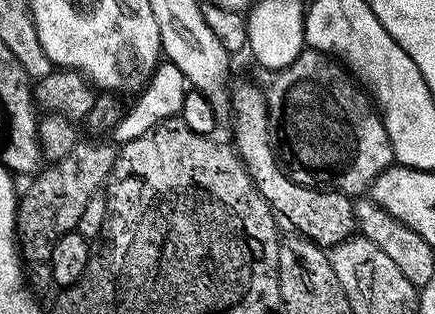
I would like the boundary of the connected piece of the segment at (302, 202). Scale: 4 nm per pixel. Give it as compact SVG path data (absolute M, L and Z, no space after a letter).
M235 82L227 94L227 106L233 109L231 146L257 191L271 203L272 209L282 219L285 217L297 229L294 231L300 237L309 238L322 248L332 248L354 237L357 230L353 211L354 199L334 190L300 186L292 182L282 170L271 145L271 119L265 104L264 91L258 85L255 87L249 82Z

